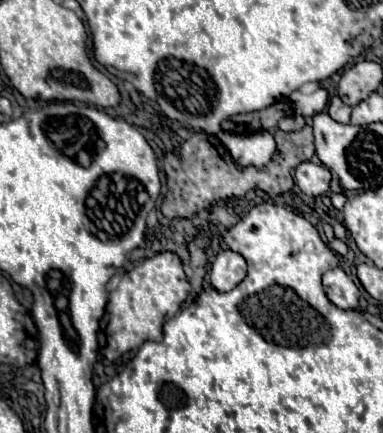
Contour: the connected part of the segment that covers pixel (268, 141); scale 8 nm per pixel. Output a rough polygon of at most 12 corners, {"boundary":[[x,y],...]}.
{"boundary":[[220,131],[234,161],[264,167],[276,151],[268,131]]}

